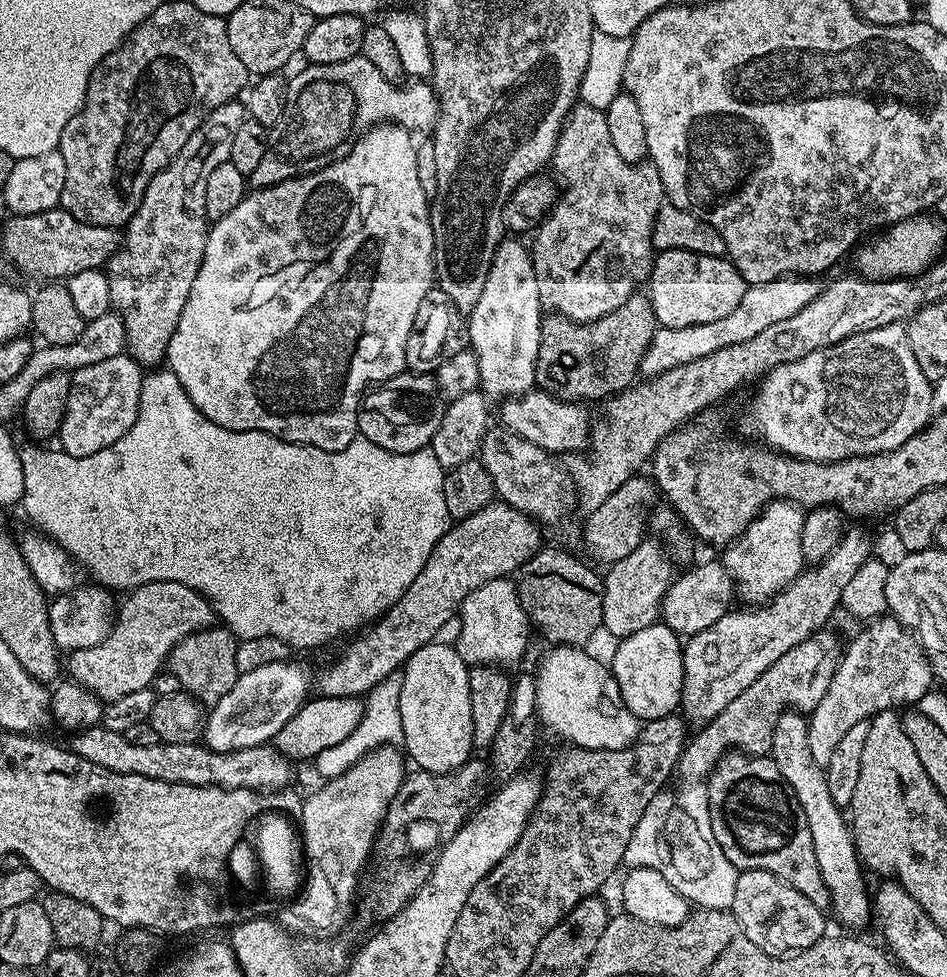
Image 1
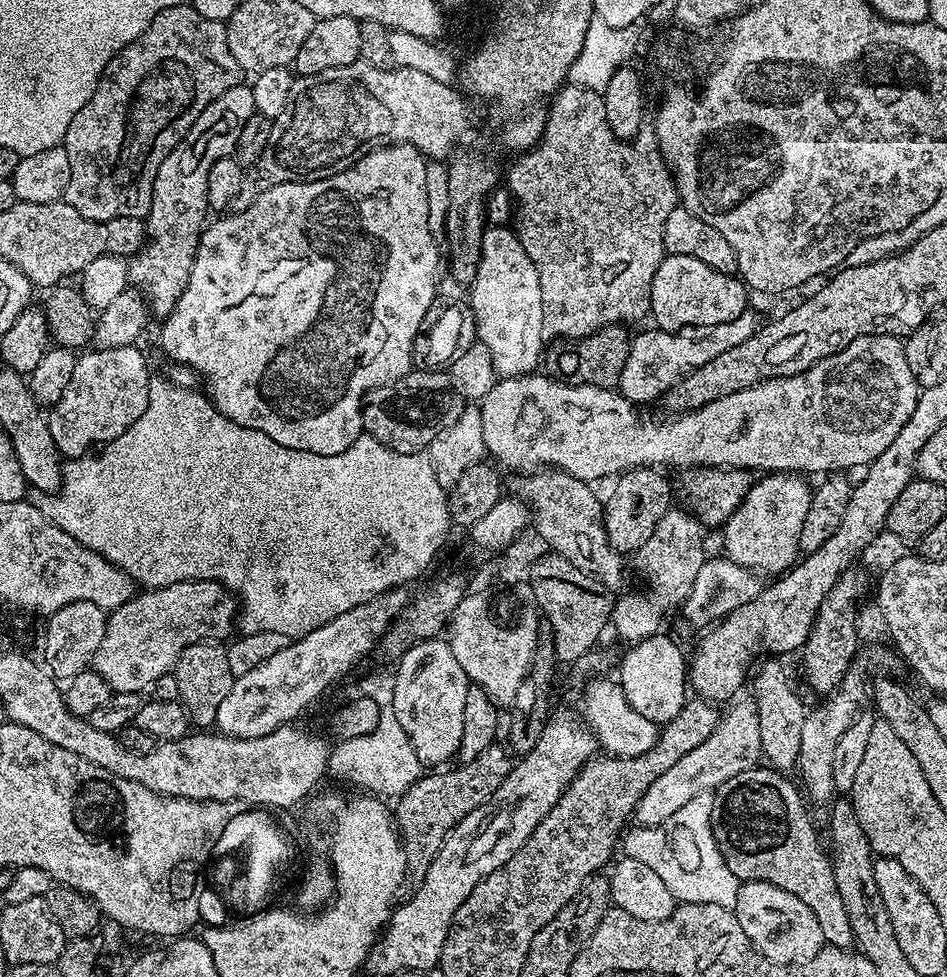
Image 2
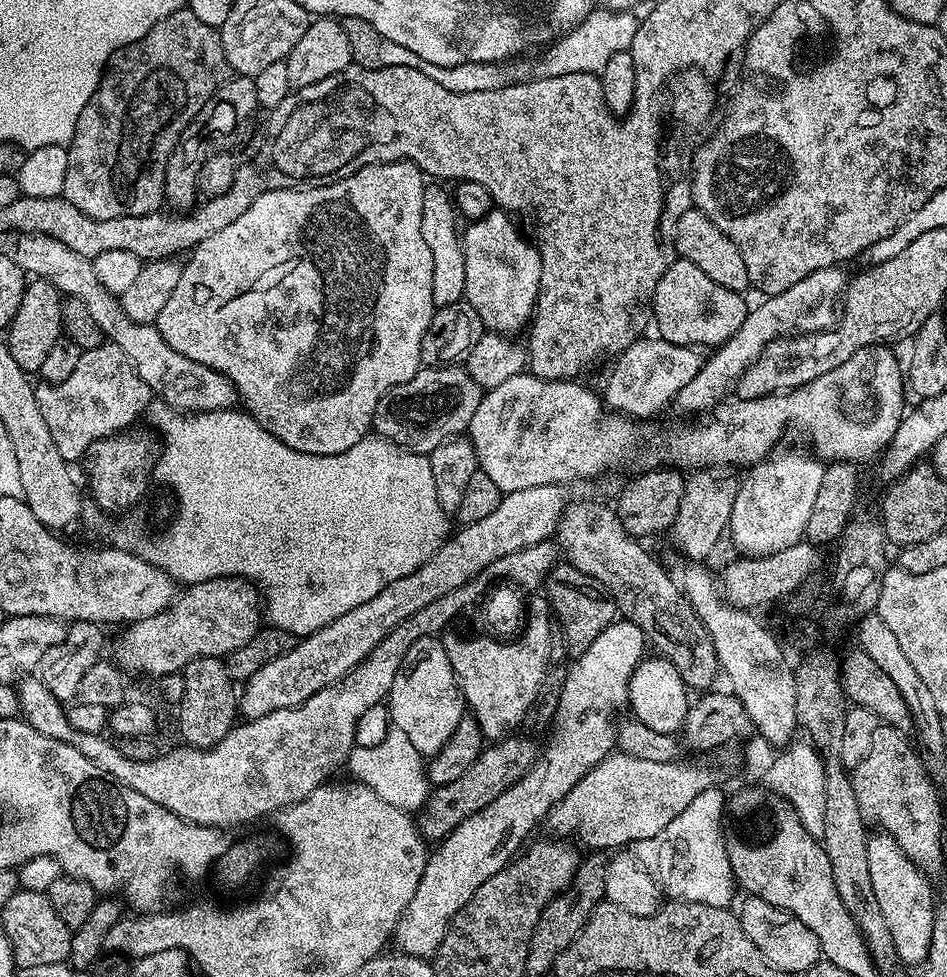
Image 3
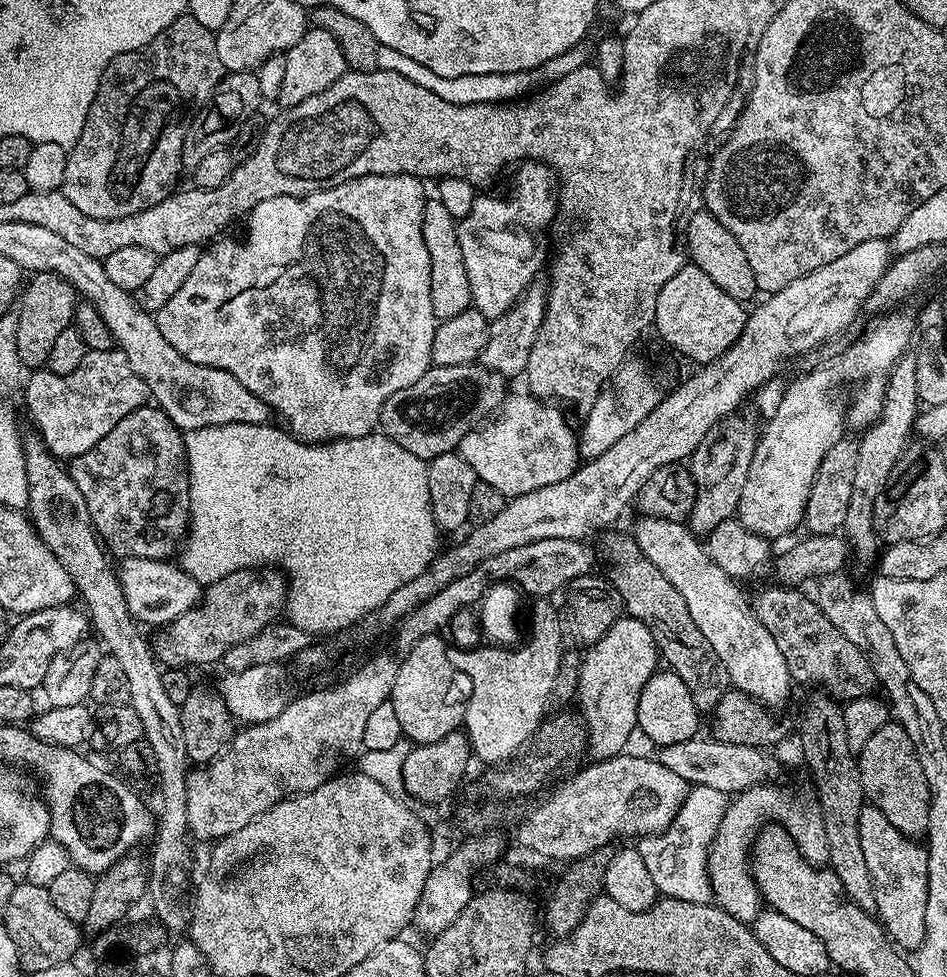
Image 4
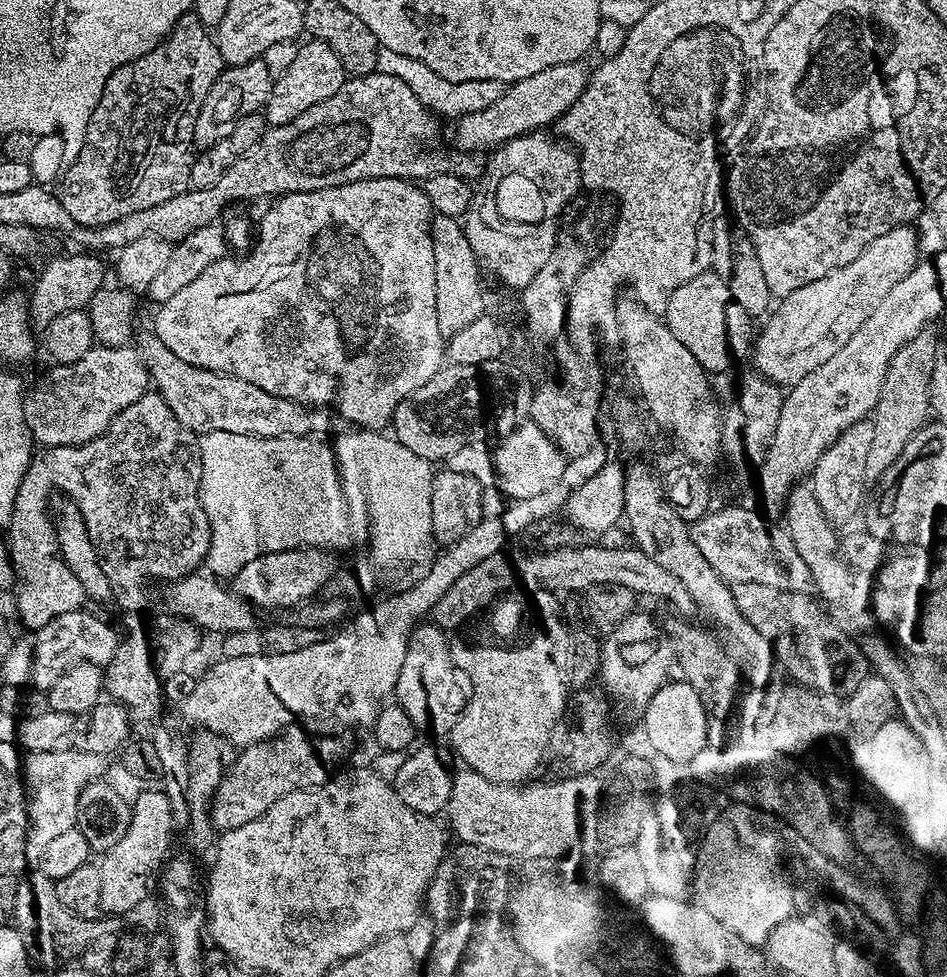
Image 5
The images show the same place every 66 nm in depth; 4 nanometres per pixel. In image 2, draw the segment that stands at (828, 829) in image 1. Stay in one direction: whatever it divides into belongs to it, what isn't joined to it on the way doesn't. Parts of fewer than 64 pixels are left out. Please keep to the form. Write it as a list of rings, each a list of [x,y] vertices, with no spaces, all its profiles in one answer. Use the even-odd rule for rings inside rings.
[[[768,658],[768,661],[764,665],[759,665],[758,671],[751,677],[750,688],[752,684],[752,692],[754,697],[754,703],[756,705],[756,713],[758,714],[758,726],[760,727],[760,750],[763,759],[767,761],[771,767],[785,773],[791,773],[800,763],[800,751],[802,750],[802,722],[806,722],[808,712],[804,704],[800,701],[798,693],[792,689],[792,680],[788,677],[788,672],[779,664],[779,659]]]

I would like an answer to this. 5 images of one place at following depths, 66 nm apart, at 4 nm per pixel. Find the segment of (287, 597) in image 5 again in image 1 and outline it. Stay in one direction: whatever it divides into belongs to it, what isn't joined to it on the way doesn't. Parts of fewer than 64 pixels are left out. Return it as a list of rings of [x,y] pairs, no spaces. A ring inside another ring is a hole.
[[[150,582],[131,589],[125,596],[128,597],[119,605],[110,634],[98,646],[71,653],[68,666],[66,662],[67,675],[105,702],[149,687],[165,667],[175,644],[191,632],[203,632],[214,624],[210,601],[198,590],[182,586],[182,582]]]

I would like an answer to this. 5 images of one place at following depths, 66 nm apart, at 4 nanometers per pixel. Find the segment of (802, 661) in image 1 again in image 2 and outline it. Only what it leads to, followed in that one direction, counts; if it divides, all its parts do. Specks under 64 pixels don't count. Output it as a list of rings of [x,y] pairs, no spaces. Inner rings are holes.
[[[733,703],[727,713],[721,715],[720,725],[702,742],[702,746],[697,746],[695,750],[690,750],[690,754],[685,754],[683,758],[678,758],[658,782],[642,794],[634,813],[634,820],[637,825],[647,826],[650,824],[661,824],[670,818],[670,814],[678,814],[690,798],[698,798],[698,794],[712,792],[726,778],[734,778],[734,774],[742,774],[742,770],[750,770],[761,763],[762,753],[760,750],[760,727],[758,726],[758,714],[755,703],[748,704]]]

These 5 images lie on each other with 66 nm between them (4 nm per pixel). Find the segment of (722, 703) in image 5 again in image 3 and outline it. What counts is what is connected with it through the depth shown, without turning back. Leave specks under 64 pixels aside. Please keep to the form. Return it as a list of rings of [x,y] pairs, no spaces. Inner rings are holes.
[[[596,504],[565,507],[554,540],[559,551],[568,555],[565,556],[567,563],[594,578],[610,593],[623,619],[643,628],[645,633],[657,632],[665,636],[676,647],[663,649],[662,655],[674,665],[678,674],[682,674],[689,689],[708,690],[715,685],[712,683],[721,666],[706,626],[698,618],[683,587],[672,581],[671,574],[640,545],[643,543],[637,537],[630,535],[613,509],[611,512]]]

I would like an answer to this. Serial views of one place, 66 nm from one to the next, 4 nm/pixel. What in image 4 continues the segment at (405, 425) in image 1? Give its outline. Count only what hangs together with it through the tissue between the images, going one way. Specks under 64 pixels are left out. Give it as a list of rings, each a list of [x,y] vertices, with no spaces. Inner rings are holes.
[[[479,362],[441,368],[433,366],[426,374],[422,374],[422,378],[418,378],[418,382],[414,382],[414,386],[406,386],[406,390],[398,390],[390,394],[390,398],[386,398],[382,406],[379,427],[383,435],[398,442],[402,450],[410,450],[410,454],[425,462],[433,460],[436,456],[459,449],[462,438],[466,438],[466,434],[480,427],[499,409],[506,395],[504,384],[506,384],[505,377],[488,371]]]

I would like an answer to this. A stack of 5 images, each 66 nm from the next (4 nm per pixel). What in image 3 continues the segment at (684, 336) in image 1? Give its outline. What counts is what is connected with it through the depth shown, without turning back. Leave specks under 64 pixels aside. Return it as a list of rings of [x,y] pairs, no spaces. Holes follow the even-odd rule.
[[[659,336],[650,337],[640,337],[617,356],[606,390],[602,392],[605,405],[611,411],[636,420],[647,420],[662,406],[669,405],[705,362],[700,350],[691,345],[666,342]]]

